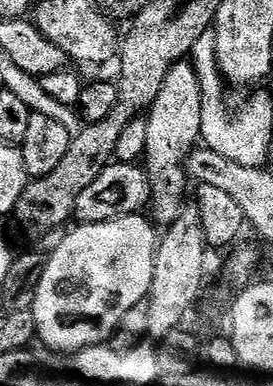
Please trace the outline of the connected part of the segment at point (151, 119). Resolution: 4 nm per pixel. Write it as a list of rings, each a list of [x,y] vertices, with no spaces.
[[[190,61],[175,62],[165,76],[165,84],[161,84],[161,92],[157,92],[157,100],[153,100],[146,115],[145,169],[147,179],[151,181],[149,210],[155,213],[156,223],[170,224],[185,205],[183,197],[187,194],[187,186],[189,187],[185,163],[188,154],[196,149],[200,141],[202,115],[203,93],[198,72]]]

